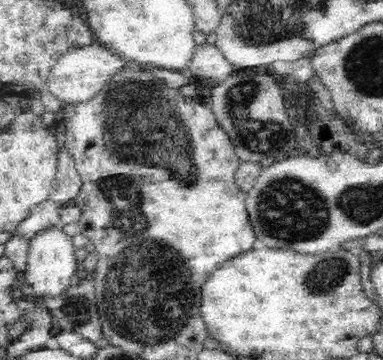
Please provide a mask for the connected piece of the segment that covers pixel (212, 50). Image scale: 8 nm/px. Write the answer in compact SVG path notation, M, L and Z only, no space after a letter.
M207 44L198 45L196 54L188 67L193 77L214 79L222 82L234 73L234 67L215 47Z

